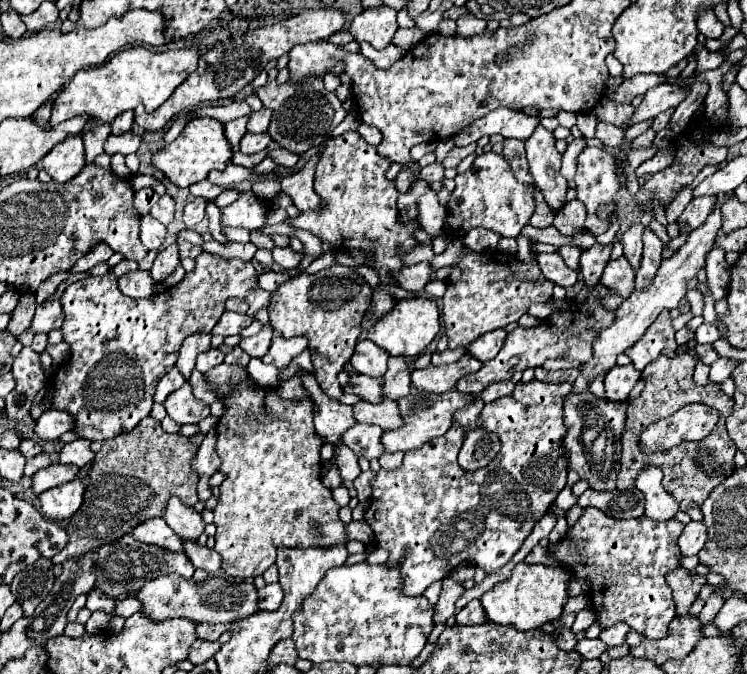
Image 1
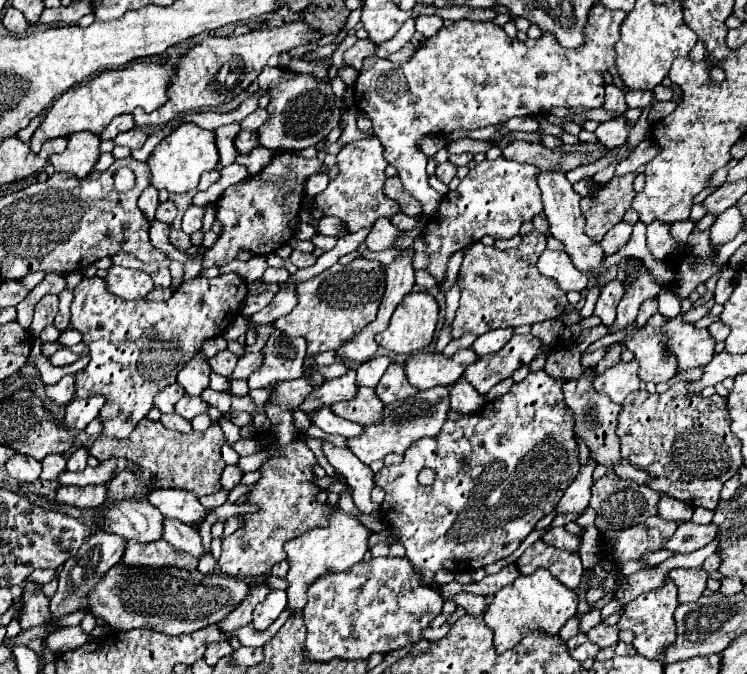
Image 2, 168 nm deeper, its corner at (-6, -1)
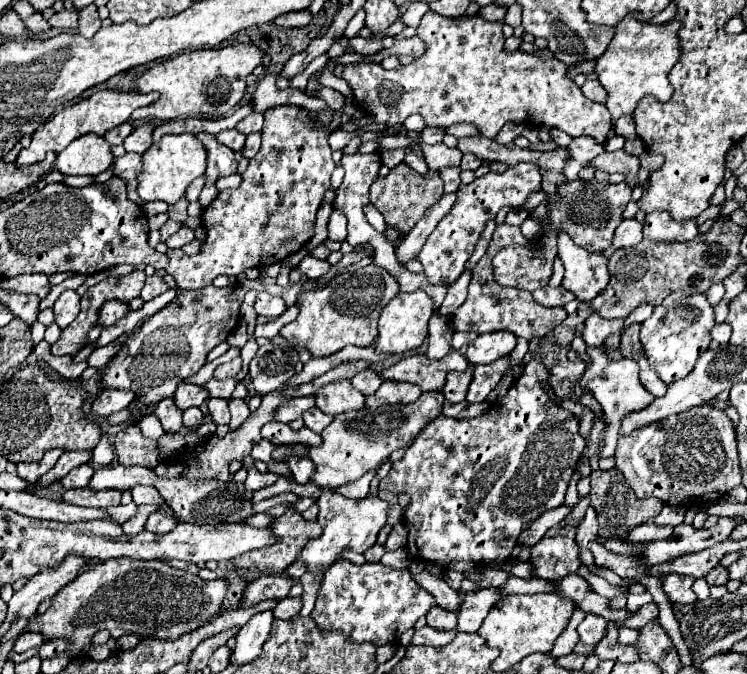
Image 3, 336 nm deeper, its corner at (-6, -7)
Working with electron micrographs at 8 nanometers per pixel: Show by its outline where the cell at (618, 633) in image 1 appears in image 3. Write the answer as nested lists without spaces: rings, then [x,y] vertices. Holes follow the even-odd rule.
[[[586,615],[584,621],[578,625],[580,641],[594,647],[604,637],[604,625],[606,625],[606,621],[600,619],[598,615]]]

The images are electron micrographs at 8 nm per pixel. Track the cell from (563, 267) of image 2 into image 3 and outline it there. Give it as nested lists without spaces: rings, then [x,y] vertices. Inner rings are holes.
[[[542,287],[542,289],[536,289],[532,295],[544,307],[562,307],[574,299],[574,295],[568,295],[568,291],[564,291],[564,287],[556,287],[556,289]]]

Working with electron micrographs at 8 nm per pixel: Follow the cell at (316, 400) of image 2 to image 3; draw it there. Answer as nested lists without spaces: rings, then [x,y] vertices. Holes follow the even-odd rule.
[[[294,397],[286,403],[282,403],[276,413],[274,413],[274,421],[282,421],[282,423],[290,423],[294,419],[300,419],[304,411],[308,411],[308,407],[314,407],[314,399],[312,397]]]

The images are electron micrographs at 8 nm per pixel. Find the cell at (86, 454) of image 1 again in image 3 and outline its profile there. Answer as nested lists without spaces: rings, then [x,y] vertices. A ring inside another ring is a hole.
[[[80,465],[80,467],[76,467],[76,469],[72,469],[60,483],[62,483],[62,487],[64,489],[76,489],[76,487],[88,487],[88,483],[90,483],[90,479],[92,479],[92,475],[94,475],[94,469],[92,469],[92,465]]]

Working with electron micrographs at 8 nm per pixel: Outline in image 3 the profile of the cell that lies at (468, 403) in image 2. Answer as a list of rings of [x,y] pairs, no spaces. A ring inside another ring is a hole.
[[[470,363],[466,371],[450,371],[448,377],[446,377],[446,385],[442,389],[444,397],[452,403],[460,403],[464,401],[466,397],[466,391],[468,391],[468,385],[472,381],[472,375],[474,375],[474,365]]]

